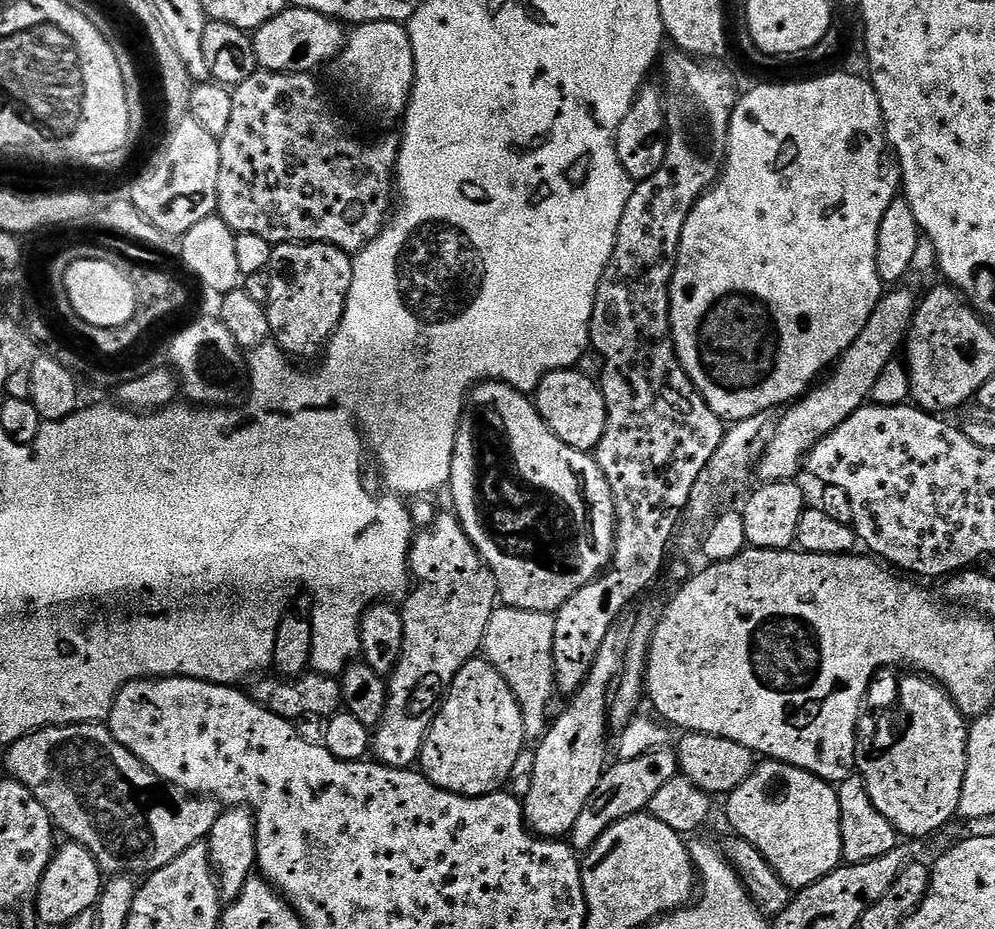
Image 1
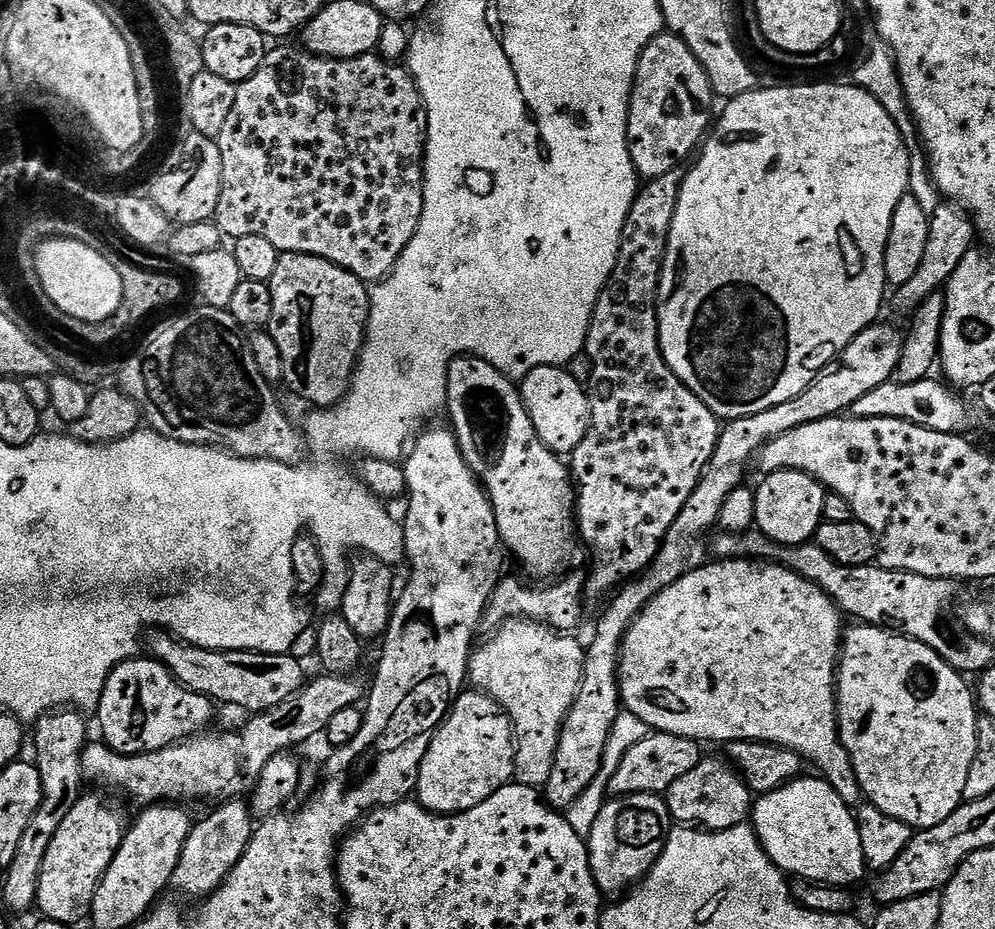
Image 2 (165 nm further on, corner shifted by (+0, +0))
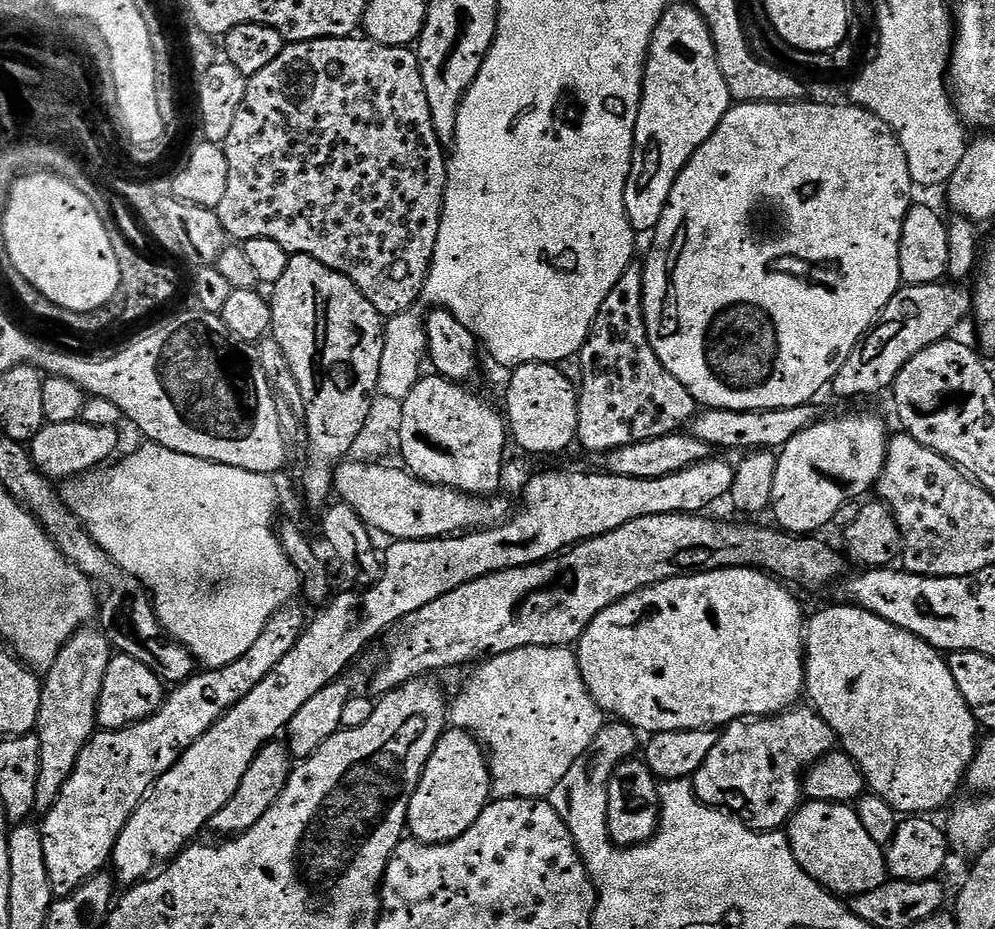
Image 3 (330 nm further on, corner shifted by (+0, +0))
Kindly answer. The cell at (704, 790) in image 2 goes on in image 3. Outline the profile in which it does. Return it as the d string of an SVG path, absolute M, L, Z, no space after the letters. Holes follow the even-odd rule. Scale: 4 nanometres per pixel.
M793 706L777 716L761 716L747 720L735 720L723 729L714 750L706 757L706 762L691 777L696 797L710 808L727 810L738 814L748 827L756 832L775 832L787 825L789 816L802 803L802 777L809 764L822 759L827 752L837 747L834 730L811 707Z

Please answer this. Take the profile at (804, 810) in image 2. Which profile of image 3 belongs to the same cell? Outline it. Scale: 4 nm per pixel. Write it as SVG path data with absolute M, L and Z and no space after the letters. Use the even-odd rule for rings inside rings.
M808 800L789 816L786 835L798 866L837 897L851 898L866 894L866 890L878 890L889 879L881 845L866 834L855 807Z

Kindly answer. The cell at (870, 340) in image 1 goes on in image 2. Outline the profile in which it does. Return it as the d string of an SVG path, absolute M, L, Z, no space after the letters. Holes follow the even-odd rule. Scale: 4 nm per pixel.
M941 202L930 214L930 238L926 238L926 251L918 266L918 274L914 274L914 278L910 278L910 282L906 282L901 288L895 289L896 297L893 300L891 297L890 304L905 314L915 312L919 304L930 298L930 294L943 289L954 270L958 270L958 262L962 262L962 258L973 251L975 244L972 243L977 243L977 240L978 233L971 215L951 202Z

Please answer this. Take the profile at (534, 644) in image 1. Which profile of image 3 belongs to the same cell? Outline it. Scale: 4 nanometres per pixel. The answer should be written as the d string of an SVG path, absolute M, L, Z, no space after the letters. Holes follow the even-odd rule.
M526 646L518 650L510 650L501 656L493 656L485 659L479 665L480 669L464 684L464 689L456 696L456 701L451 701L446 712L446 720L451 727L460 728L464 732L470 732L480 741L488 761L488 770L492 773L492 796L497 800L513 800L514 798L526 798L527 800L542 800L551 797L554 786L566 778L566 770L578 762L587 754L592 743L598 738L598 730L602 730L606 723L606 713L599 708L582 678L580 663L576 661L576 653L571 647L547 648L546 646Z

